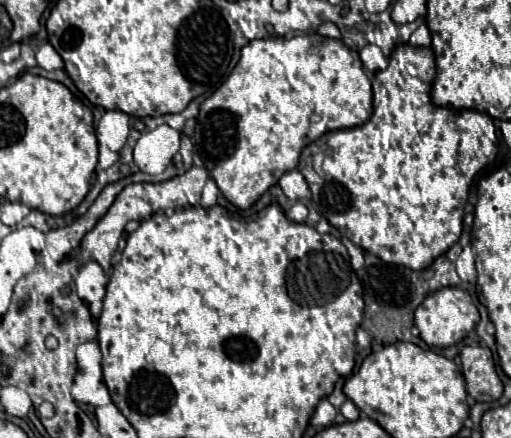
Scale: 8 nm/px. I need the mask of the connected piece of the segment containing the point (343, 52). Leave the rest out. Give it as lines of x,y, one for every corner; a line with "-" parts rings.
317,33
295,35
293,39
253,39
241,49
241,59
227,81
201,103
195,127
195,149
225,199
239,209
249,209
283,173
297,167
299,155
309,143
311,121
313,141
317,141
325,131
363,125
372,113
372,85
359,53
347,49
341,41

